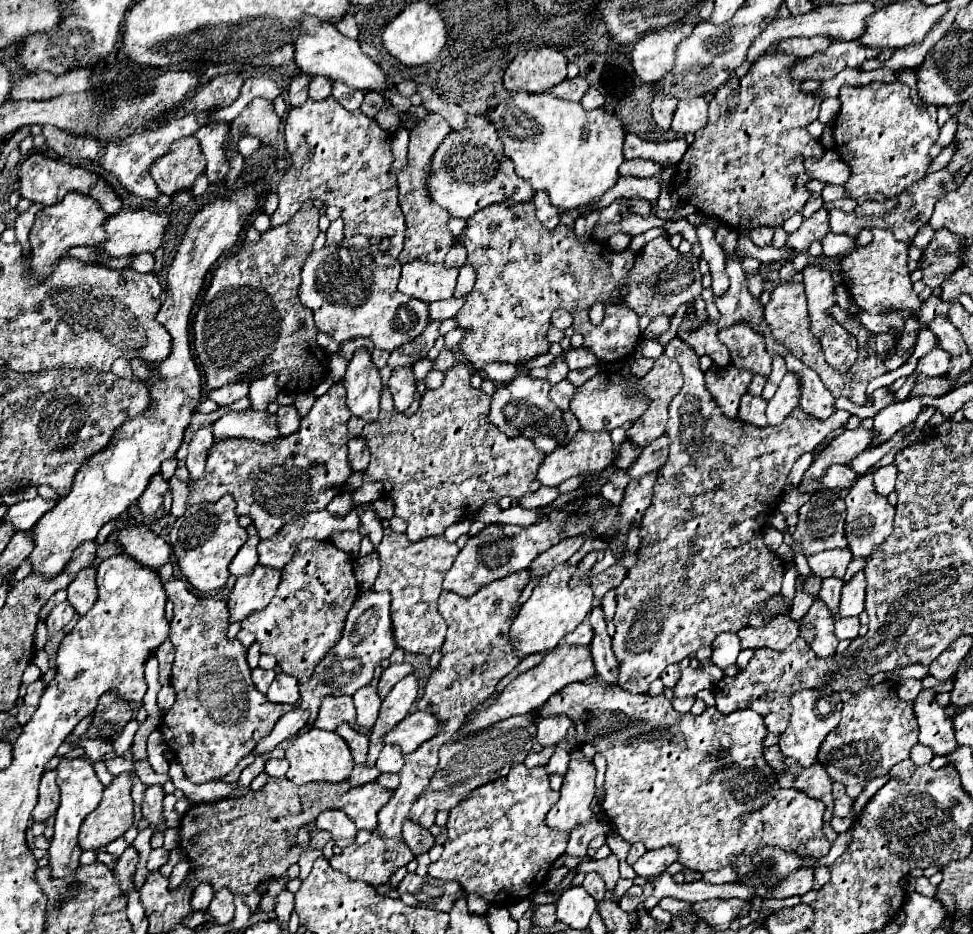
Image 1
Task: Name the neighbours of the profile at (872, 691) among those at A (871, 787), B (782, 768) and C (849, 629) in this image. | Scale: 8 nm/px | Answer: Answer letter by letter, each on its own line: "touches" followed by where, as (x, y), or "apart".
A: touches (867, 782)
B: touches (825, 770)
C: apart

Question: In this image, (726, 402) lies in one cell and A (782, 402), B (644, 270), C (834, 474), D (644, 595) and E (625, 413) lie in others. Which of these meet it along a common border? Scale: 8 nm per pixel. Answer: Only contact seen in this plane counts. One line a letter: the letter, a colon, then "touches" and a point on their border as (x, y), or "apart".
A: apart
B: apart
C: apart
D: touches (715, 400)
E: apart

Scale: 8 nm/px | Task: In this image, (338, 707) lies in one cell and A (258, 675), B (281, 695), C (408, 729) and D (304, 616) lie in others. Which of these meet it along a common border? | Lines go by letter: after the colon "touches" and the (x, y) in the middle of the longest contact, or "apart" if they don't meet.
A: apart
B: apart
C: apart
D: apart

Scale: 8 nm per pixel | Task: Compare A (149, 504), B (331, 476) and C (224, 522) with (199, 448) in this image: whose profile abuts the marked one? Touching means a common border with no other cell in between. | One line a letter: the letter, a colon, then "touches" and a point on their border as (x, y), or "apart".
A: apart
B: touches (205, 463)
C: apart

